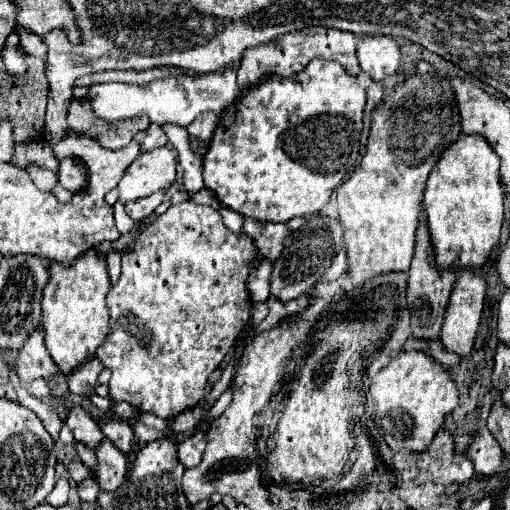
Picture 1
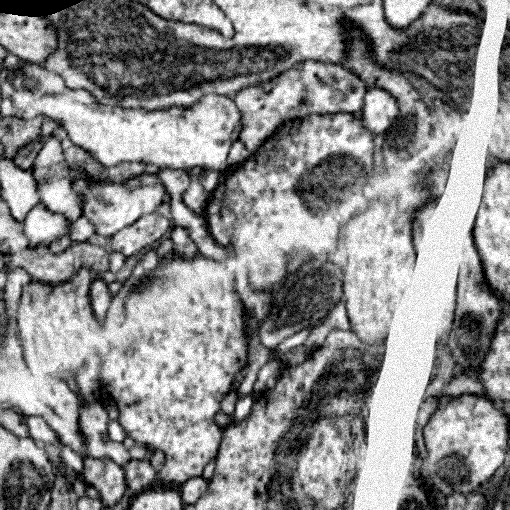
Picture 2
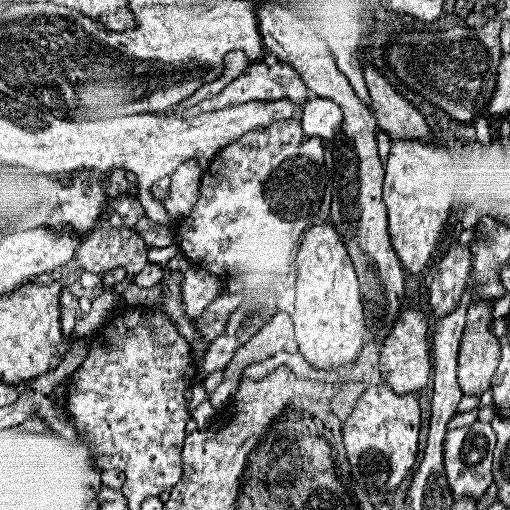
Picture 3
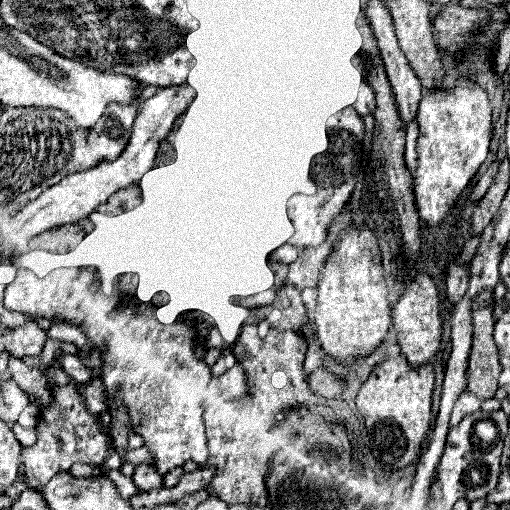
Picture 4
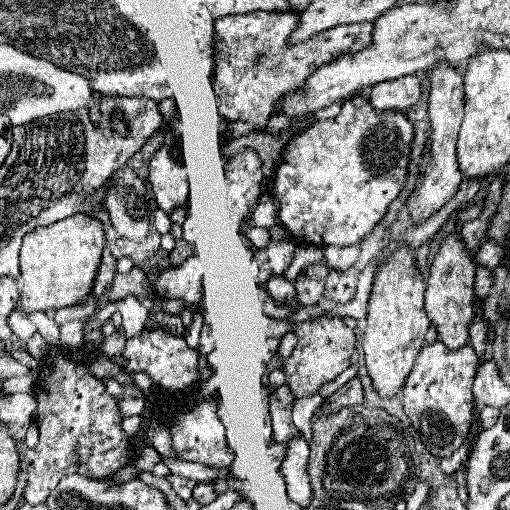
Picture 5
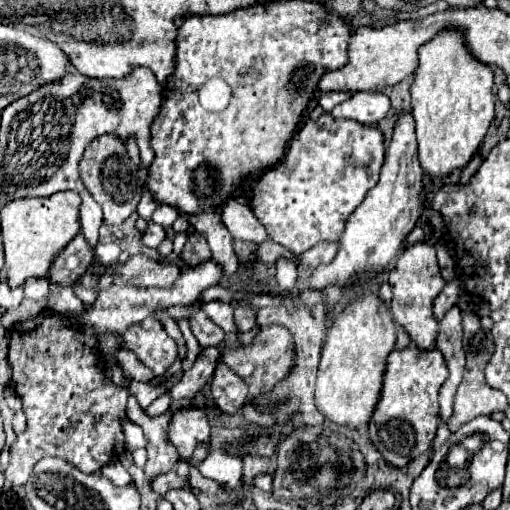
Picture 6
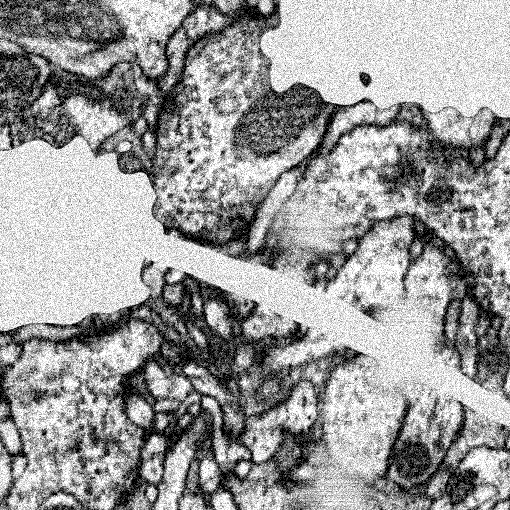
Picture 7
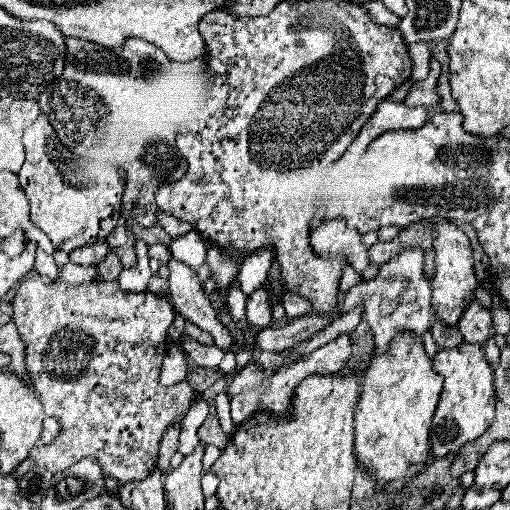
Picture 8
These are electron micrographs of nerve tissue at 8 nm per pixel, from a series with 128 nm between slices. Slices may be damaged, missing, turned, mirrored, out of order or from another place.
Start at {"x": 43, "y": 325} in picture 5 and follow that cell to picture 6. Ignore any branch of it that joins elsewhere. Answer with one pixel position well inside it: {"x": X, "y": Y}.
{"x": 9, "y": 299}

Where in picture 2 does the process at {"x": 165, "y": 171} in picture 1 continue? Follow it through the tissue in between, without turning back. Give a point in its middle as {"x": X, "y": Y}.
{"x": 111, "y": 207}

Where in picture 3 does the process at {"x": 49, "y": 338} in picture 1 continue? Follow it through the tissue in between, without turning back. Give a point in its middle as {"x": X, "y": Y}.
{"x": 24, "y": 340}

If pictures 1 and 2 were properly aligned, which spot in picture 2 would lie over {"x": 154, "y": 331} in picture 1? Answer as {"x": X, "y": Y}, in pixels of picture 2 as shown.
{"x": 158, "y": 362}

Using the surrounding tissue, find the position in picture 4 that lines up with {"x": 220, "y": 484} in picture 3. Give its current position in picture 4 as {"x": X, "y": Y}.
{"x": 241, "y": 456}

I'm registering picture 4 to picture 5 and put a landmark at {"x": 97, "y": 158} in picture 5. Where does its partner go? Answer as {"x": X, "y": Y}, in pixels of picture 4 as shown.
{"x": 82, "y": 143}

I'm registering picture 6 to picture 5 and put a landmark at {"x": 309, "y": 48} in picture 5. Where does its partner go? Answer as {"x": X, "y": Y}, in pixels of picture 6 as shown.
{"x": 287, "y": 53}

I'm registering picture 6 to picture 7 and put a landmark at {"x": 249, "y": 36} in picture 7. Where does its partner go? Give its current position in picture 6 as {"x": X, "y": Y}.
{"x": 240, "y": 24}

